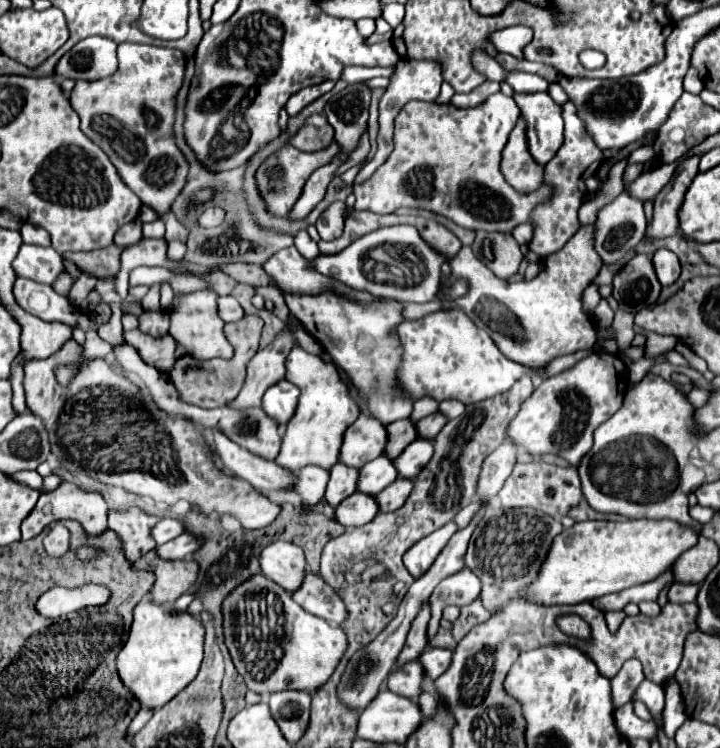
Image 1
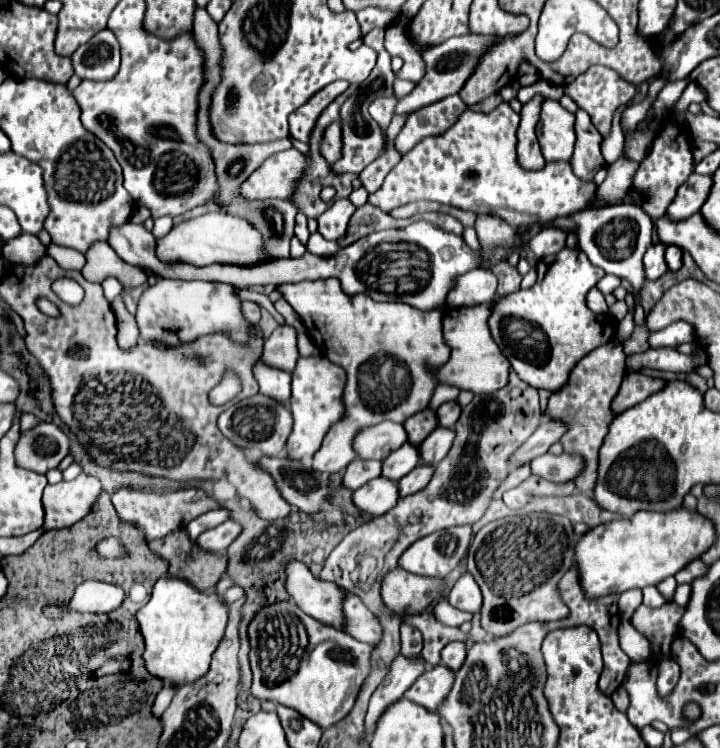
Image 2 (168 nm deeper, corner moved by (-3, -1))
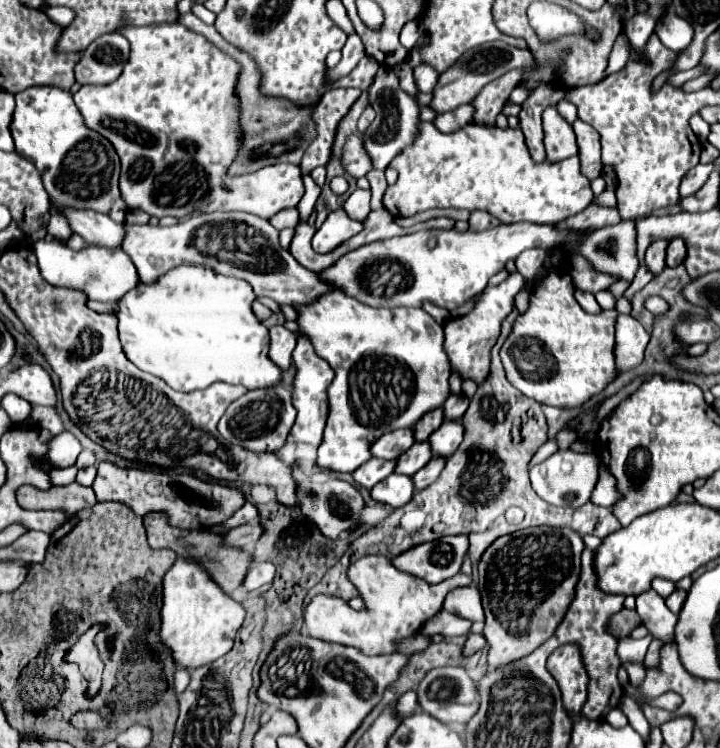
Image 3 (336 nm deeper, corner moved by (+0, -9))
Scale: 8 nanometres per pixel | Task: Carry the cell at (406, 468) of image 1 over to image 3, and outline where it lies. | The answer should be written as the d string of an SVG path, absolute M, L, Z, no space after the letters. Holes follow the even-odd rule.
M445 419L443 425L431 433L429 443L435 457L449 457L463 441L463 423L461 421L449 421Z

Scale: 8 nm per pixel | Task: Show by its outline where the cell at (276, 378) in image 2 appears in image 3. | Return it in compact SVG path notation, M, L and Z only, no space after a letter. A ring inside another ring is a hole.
M173 267L155 283L137 283L133 291L117 301L119 341L133 365L155 377L161 377L175 391L207 389L211 383L223 381L243 385L247 389L273 387L281 381L281 369L269 359L269 331L253 315L253 289L243 279L219 275L205 267Z

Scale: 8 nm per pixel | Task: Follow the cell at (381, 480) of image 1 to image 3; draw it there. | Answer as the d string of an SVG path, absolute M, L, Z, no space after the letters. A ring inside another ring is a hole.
M421 441L415 443L409 451L405 451L399 459L397 459L397 473L401 475L409 475L413 477L421 467L425 467L431 461L433 453L431 453L431 445L429 441Z

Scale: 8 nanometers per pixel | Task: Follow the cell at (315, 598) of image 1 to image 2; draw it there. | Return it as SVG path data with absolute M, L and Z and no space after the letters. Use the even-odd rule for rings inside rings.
M344 591L344 631L354 639L370 645L376 643L382 635L378 619L350 591Z

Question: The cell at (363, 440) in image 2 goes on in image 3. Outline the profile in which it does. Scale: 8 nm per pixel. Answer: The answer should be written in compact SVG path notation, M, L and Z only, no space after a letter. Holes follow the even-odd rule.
M411 427L409 429L395 429L391 433L385 433L383 437L379 437L373 443L371 455L379 457L379 459L397 459L413 443L415 443L415 435L413 435Z

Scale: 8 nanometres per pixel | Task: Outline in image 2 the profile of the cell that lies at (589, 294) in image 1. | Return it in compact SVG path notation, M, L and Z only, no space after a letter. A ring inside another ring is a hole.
M606 275L606 277L602 277L602 279L598 281L596 287L602 291L602 295L608 295L608 293L612 293L616 287L620 287L620 279L614 277L614 275Z

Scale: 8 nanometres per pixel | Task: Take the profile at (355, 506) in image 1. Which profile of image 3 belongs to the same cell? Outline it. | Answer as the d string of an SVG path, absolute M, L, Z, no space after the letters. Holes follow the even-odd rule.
M393 473L393 475L389 475L389 479L383 479L381 483L377 483L371 489L371 497L375 501L381 501L381 503L387 503L393 507L401 507L413 497L413 491L415 491L415 487L413 487L411 477Z

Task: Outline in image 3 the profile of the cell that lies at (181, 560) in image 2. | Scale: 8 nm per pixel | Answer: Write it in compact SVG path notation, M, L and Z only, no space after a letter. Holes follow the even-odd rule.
M147 515L143 519L145 529L147 529L147 541L153 549L163 549L169 547L173 549L179 557L193 557L197 559L209 573L211 577L221 585L221 589L225 593L233 593L237 587L243 585L243 579L247 575L249 569L249 553L243 549L235 549L235 547L227 547L223 543L223 537L213 533L211 529L197 529L197 531L181 531L175 527L169 527L169 523L165 523L165 515Z

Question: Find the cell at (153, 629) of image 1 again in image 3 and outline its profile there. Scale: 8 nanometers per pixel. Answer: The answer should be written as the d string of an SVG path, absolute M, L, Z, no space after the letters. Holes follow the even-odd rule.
M177 559L163 581L161 639L173 651L177 665L197 669L219 657L231 647L237 629L245 619L245 607L233 601L211 579L211 575L195 559Z

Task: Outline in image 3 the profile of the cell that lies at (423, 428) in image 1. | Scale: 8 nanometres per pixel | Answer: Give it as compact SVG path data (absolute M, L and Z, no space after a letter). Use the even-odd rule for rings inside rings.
M463 393L457 395L449 395L449 399L443 403L445 409L445 419L461 419L463 413L469 407L469 399Z

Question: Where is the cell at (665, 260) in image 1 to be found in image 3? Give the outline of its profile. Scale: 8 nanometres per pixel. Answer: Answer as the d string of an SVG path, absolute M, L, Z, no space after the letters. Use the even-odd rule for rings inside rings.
M677 237L667 247L667 265L677 267L683 263L683 259L685 259L685 243L681 243L681 237Z

